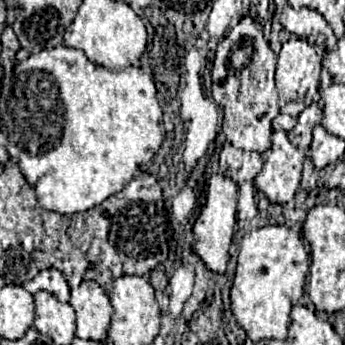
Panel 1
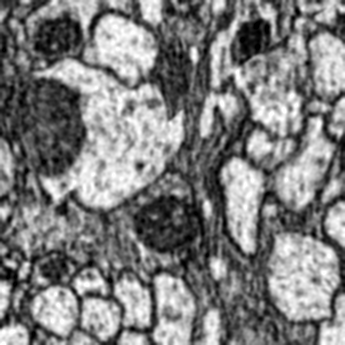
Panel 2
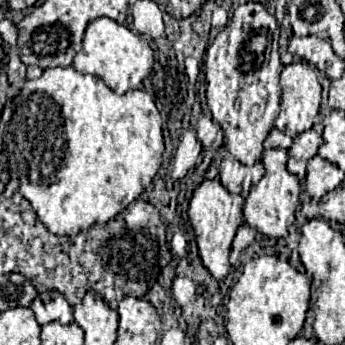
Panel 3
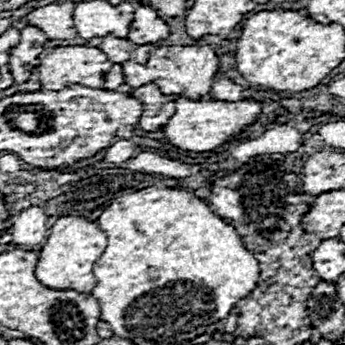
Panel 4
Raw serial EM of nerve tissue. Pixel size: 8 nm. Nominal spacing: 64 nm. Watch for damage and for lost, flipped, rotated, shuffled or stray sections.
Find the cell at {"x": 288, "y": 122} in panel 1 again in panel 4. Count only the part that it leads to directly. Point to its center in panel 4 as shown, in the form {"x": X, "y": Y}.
{"x": 115, "y": 80}

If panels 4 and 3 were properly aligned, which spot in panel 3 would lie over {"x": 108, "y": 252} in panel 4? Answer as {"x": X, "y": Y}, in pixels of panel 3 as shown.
{"x": 109, "y": 92}

